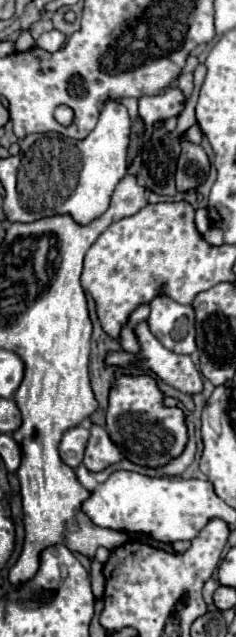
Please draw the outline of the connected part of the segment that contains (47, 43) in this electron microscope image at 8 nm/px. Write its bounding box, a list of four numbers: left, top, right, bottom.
[36,30,66,52]

